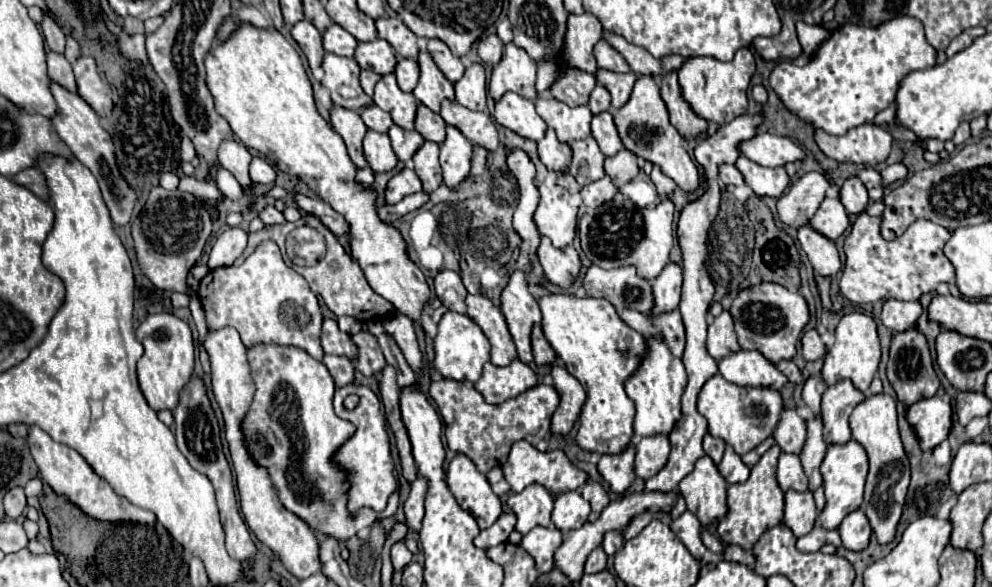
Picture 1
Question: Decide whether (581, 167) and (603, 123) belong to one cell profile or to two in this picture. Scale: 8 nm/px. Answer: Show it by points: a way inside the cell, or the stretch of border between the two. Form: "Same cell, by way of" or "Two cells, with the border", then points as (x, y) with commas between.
Two cells, with the border (591, 136), (595, 138), (595, 141), (597, 141), (597, 143), (599, 144), (599, 149), (601, 149), (603, 155), (605, 155), (606, 158)

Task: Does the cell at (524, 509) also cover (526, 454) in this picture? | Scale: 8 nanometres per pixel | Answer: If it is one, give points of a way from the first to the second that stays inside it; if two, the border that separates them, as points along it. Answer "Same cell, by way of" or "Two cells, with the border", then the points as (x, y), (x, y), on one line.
Two cells, with the border (511, 494), (521, 493), (525, 487), (538, 483), (543, 485), (545, 489), (548, 489), (553, 496)

